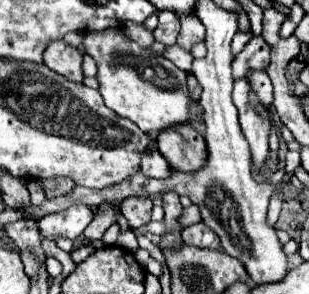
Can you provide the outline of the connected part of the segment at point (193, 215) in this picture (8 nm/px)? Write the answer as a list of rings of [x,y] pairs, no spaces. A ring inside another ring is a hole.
[[[191,204],[189,208],[183,208],[183,214],[181,214],[181,220],[179,220],[183,226],[191,226],[191,224],[197,224],[201,222],[201,214],[199,214],[199,208],[195,204]]]

